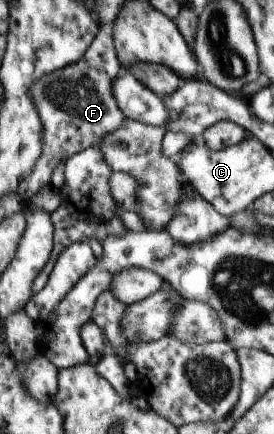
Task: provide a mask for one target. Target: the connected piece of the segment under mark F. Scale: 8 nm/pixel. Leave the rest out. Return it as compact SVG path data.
M102 24L97 27L96 36L78 62L32 82L28 94L42 124L42 152L32 172L18 182L16 193L21 201L27 200L38 191L44 191L49 185L50 174L64 158L70 158L86 147L97 146L106 134L114 132L122 124L125 116L116 108L110 90L114 74L120 67L112 42L112 25Z

